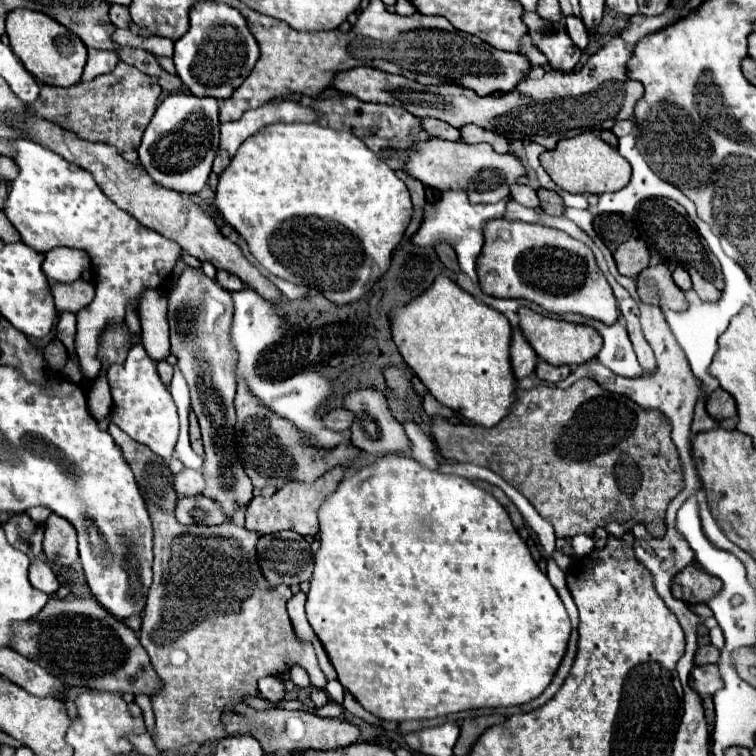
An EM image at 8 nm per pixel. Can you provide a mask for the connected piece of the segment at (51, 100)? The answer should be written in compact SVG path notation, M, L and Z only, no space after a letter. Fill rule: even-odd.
M118 62L114 72L102 74L92 82L78 82L70 88L42 86L38 100L26 104L24 116L40 116L74 132L82 140L110 144L124 160L138 162L138 146L154 116L160 94L162 88L154 76L144 74L126 62Z

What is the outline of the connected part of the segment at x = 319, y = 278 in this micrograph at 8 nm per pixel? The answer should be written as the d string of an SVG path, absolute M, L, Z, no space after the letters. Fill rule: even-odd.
M276 122L276 124L268 124L262 130L258 130L254 136L250 136L250 140L246 140L238 152L232 156L230 164L222 170L222 174L218 176L218 186L214 190L214 198L210 202L216 212L248 242L248 248L252 252L252 256L272 274L300 284L300 286L308 286L320 294L324 294L330 302L334 304L350 304L360 300L362 296L366 296L370 292L370 288L374 286L374 282L388 270L390 266L390 256L392 250L398 246L398 242L402 240L410 218L412 218L412 200L408 194L406 184L394 174L394 170L390 170L360 138L356 138L352 132L338 132L332 130L328 126L320 126L318 122L294 122L294 124L284 124L284 122Z

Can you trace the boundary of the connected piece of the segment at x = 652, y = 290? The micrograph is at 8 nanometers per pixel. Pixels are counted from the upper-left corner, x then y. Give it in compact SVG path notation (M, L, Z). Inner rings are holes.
M648 266L644 272L640 272L636 282L642 302L656 304L660 308L668 308L674 312L684 312L688 308L686 296L672 282L672 272L668 270L668 266Z

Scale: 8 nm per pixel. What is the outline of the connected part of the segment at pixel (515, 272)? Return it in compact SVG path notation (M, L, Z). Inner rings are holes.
M508 218L488 220L484 224L484 246L476 270L482 290L494 298L522 298L554 314L578 312L604 324L612 324L620 316L616 296L596 266L592 250L550 226Z

